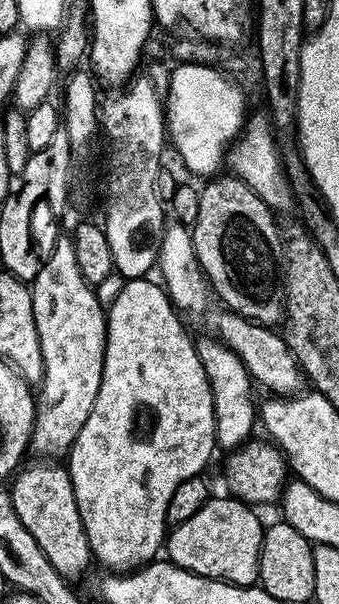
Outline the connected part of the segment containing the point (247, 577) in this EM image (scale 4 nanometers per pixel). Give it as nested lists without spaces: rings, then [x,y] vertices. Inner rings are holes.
[[[233,495],[225,496],[211,496],[204,507],[200,507],[200,511],[192,515],[192,519],[173,526],[164,542],[164,549],[165,552],[170,552],[169,560],[181,569],[187,569],[201,577],[227,581],[230,585],[253,585],[258,581],[258,560],[262,550],[264,525],[263,522],[258,522],[258,517],[254,514],[257,512],[247,502],[240,501]]]

